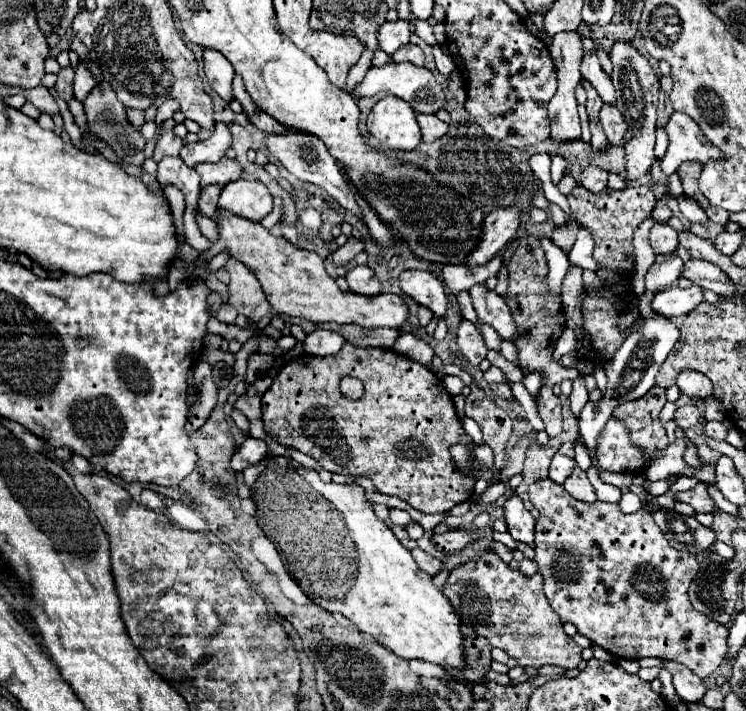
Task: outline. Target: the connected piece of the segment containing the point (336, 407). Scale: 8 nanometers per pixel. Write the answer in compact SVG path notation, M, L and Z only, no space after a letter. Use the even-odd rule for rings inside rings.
M345 343L345 347L341 347L341 351L337 355L329 355L329 357L315 357L315 355L301 355L301 357L295 357L291 359L285 367L281 367L281 371L277 373L277 377L273 379L273 385L269 387L269 391L265 391L263 399L261 399L261 409L263 409L263 423L265 423L265 431L281 445L289 445L289 447L295 447L299 449L301 453L307 453L311 457L315 457L327 471L331 473L341 473L341 475L365 475L369 479L373 479L377 491L381 493L387 493L387 495L395 495L395 497L401 497L405 499L413 509L421 511L421 513L445 513L449 511L453 505L457 503L463 503L471 497L473 493L473 485L475 481L469 479L467 475L455 471L455 465L451 461L451 455L449 455L449 447L455 445L455 443L469 443L471 437L465 433L463 425L461 425L461 419L457 417L455 413L455 407L453 407L453 401L451 401L451 395L447 393L445 385L439 383L437 375L421 365L419 361L413 361L409 359L407 355L399 355L395 351L387 351L387 349L379 349L379 347L369 347L369 349L361 349L357 345L351 345L351 343ZM343 375L353 375L357 379L361 379L363 387L365 387L365 393L361 399L347 399L341 391L339 391L339 381Z

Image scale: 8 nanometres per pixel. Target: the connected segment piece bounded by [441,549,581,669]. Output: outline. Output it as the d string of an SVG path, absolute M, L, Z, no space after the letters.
M493 549L485 551L477 561L455 567L441 591L465 627L489 639L491 647L503 649L519 667L551 663L563 669L575 669L581 663L581 647L563 631L557 613L547 603L543 577L539 573L527 577L519 569L511 569Z

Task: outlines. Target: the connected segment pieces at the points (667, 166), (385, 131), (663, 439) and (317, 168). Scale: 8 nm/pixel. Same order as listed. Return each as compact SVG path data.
M673 113L665 125L665 133L669 135L669 149L661 159L661 169L665 175L675 173L683 161L707 163L709 159L721 157L721 151L705 139L697 123L693 123L693 119L685 113Z
M399 97L379 99L367 115L367 131L375 143L393 151L413 151L421 143L415 111Z
M655 385L649 395L623 403L617 407L617 411L613 411L613 417L621 419L621 423L629 427L629 439L633 439L633 445L641 447L641 453L645 455L645 467L649 467L669 445L665 429L659 421L659 411L667 401L665 393L667 389Z
M285 129L285 133L265 133L265 147L297 179L309 181L309 183L315 183L315 185L323 187L335 201L339 201L341 207L345 207L347 211L355 213L357 217L363 217L359 207L357 207L357 203L355 203L355 197L353 197L349 185L341 177L337 161L333 159L333 155L329 155L329 149L325 147L325 143L321 143L321 139L317 139L315 135L309 135L305 131L301 133L301 131L287 131Z

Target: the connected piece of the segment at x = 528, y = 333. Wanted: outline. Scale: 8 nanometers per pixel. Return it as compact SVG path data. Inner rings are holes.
M525 235L519 239L519 245L507 265L509 269L509 287L505 295L505 303L509 305L513 313L513 321L517 325L517 339L515 347L519 351L519 367L529 373L539 373L541 375L541 393L537 399L537 409L539 417L545 423L545 431L549 437L555 437L561 433L561 401L553 393L553 385L559 385L564 380L575 380L579 375L577 369L567 369L561 367L553 361L553 349L555 341L565 329L563 323L563 305L559 297L553 297L549 289L545 287L545 257L539 241L531 235Z

